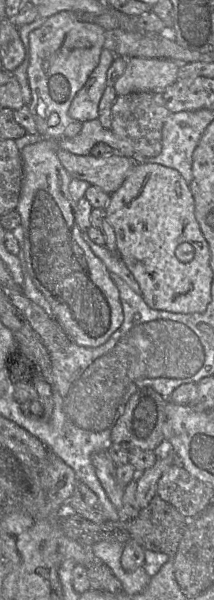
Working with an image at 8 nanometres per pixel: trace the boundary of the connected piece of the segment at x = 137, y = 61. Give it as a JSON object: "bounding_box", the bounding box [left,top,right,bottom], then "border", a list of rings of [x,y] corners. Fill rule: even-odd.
{"bounding_box":[115,58,180,96],"border":[[[130,58],[123,75],[115,82],[118,96],[134,92],[163,93],[178,79],[180,64],[166,58]]]}

